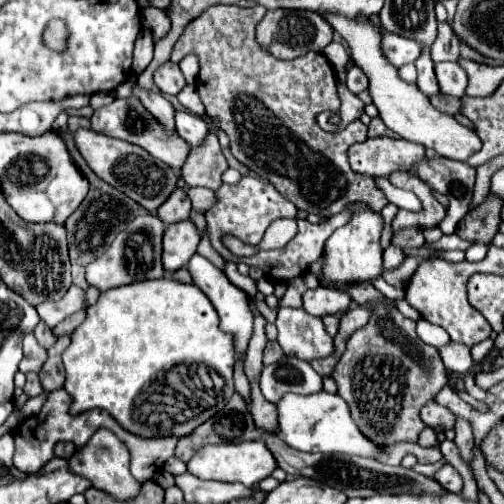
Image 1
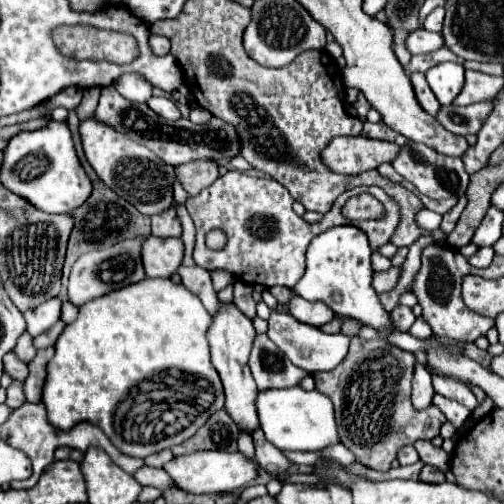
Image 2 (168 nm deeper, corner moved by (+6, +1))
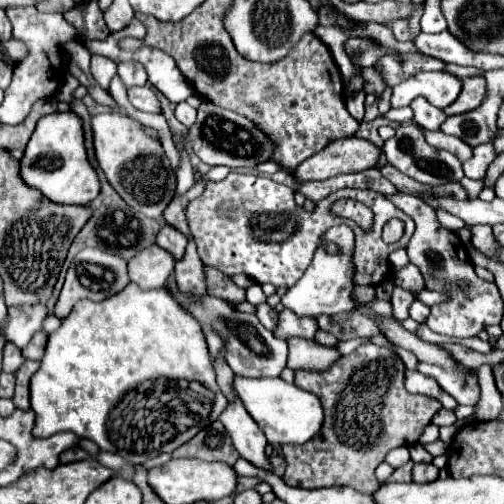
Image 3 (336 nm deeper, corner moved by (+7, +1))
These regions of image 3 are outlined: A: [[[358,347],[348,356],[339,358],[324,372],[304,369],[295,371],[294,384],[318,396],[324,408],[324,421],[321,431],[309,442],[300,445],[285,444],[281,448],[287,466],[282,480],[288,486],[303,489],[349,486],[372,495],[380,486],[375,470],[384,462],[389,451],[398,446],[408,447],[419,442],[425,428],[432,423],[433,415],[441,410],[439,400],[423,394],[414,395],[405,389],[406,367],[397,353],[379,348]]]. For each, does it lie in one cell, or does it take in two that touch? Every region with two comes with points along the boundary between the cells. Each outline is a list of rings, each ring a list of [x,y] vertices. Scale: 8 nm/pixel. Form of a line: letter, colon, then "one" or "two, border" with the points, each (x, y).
A: one

